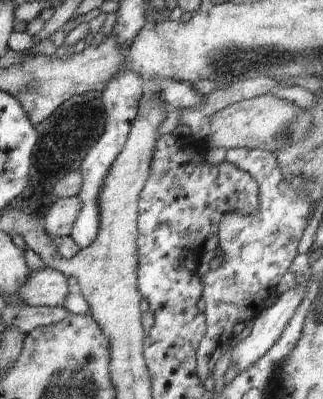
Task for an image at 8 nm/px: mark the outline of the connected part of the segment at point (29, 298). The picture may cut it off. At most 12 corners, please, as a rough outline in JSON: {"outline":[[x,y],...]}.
{"outline":[[49,266],[28,274],[16,297],[64,307],[72,287]]}

